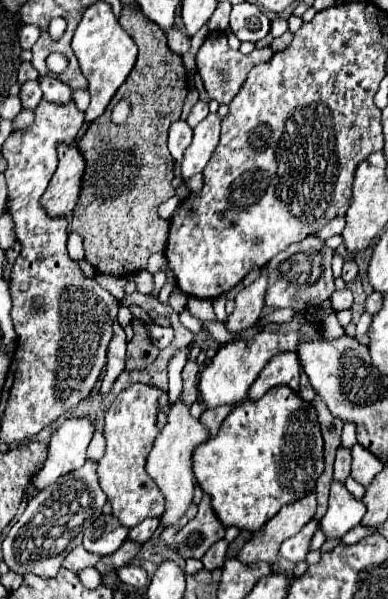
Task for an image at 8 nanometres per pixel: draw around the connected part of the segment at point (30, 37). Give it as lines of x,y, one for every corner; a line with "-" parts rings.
28,24
28,26
20,28
20,46
22,46
22,50
32,48
38,38
40,38
40,28
38,26

